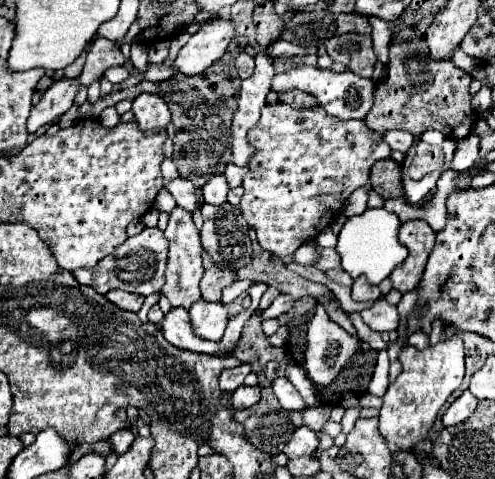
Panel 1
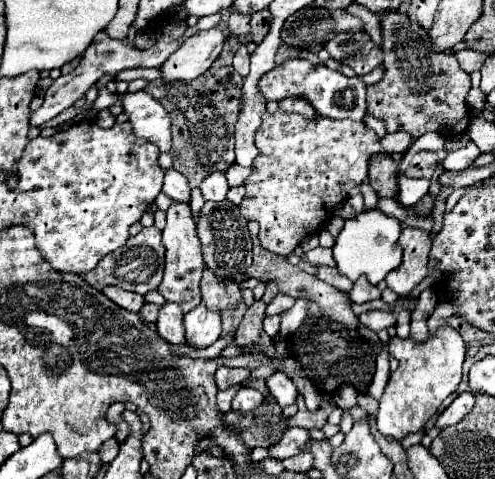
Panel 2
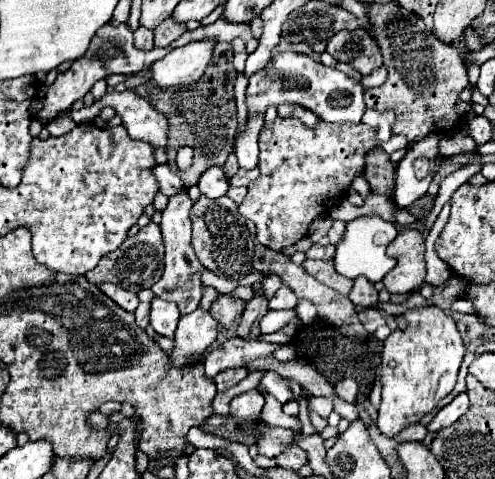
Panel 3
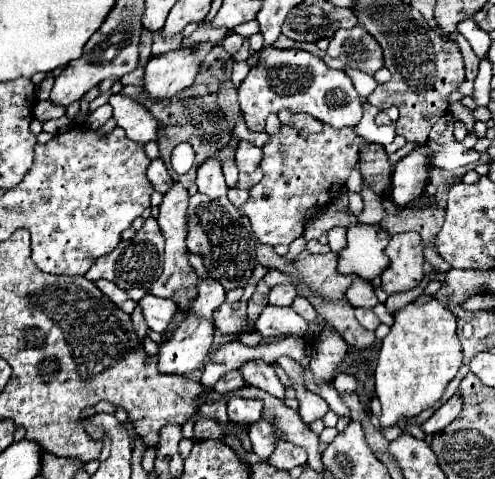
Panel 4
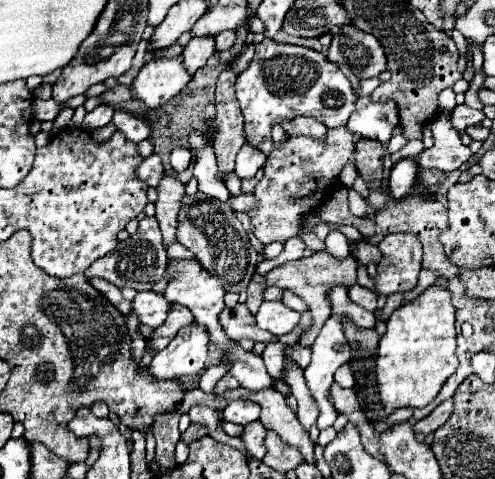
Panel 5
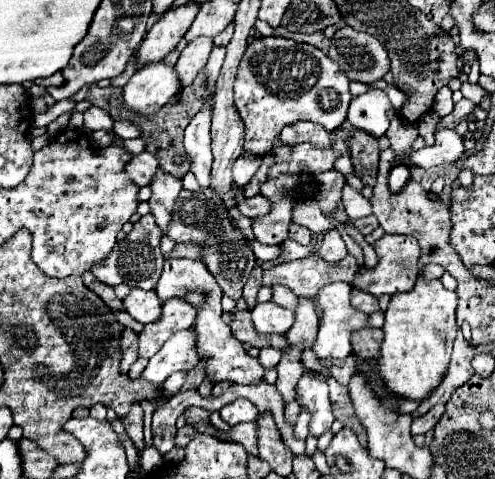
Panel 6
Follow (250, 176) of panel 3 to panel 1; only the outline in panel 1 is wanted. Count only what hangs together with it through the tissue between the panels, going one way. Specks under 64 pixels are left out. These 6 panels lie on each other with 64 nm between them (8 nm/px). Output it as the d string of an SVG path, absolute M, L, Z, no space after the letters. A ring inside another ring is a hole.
M228 164L226 170L224 170L224 176L226 176L226 182L230 188L236 188L242 184L242 176L246 172L246 166L236 166L236 164Z

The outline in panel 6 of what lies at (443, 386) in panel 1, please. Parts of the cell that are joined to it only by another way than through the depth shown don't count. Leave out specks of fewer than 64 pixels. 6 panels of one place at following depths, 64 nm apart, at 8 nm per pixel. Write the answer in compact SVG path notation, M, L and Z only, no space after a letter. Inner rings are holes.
M422 278L416 280L416 286L412 292L408 294L394 294L390 298L388 310L386 310L386 322L384 322L384 340L380 346L380 376L386 384L386 388L400 398L406 400L414 400L414 402L422 402L426 400L436 386L442 382L442 378L448 372L448 364L450 364L450 354L452 354L452 344L458 332L456 326L456 292L446 290L442 286L440 280L432 280L432 282L424 282Z

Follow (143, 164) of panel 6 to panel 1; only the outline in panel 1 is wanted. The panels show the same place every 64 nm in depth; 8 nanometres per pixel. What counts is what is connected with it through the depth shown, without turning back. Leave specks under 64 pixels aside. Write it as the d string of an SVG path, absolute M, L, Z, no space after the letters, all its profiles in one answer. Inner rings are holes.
M176 178L168 184L168 192L174 196L176 204L188 212L202 208L202 200L196 196L196 186L188 178Z

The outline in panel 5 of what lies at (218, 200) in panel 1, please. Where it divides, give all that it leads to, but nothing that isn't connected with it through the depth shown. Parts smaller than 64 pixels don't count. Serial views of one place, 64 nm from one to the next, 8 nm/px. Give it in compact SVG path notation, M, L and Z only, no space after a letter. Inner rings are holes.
M192 132L188 146L196 152L196 164L194 164L194 178L198 180L198 190L204 192L210 198L228 202L230 192L220 180L220 172L216 166L216 156L212 150L212 144L206 140L206 136Z

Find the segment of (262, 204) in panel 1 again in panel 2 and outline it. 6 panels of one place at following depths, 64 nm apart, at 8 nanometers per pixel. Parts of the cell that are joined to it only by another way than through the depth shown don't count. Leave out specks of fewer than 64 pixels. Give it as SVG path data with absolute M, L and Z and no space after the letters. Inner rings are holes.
M280 108L274 114L264 112L254 142L258 156L254 172L244 180L246 196L240 212L260 224L262 248L278 256L290 256L304 238L318 234L350 190L368 180L370 158L384 152L378 134L364 122L330 120L320 114L306 118Z

